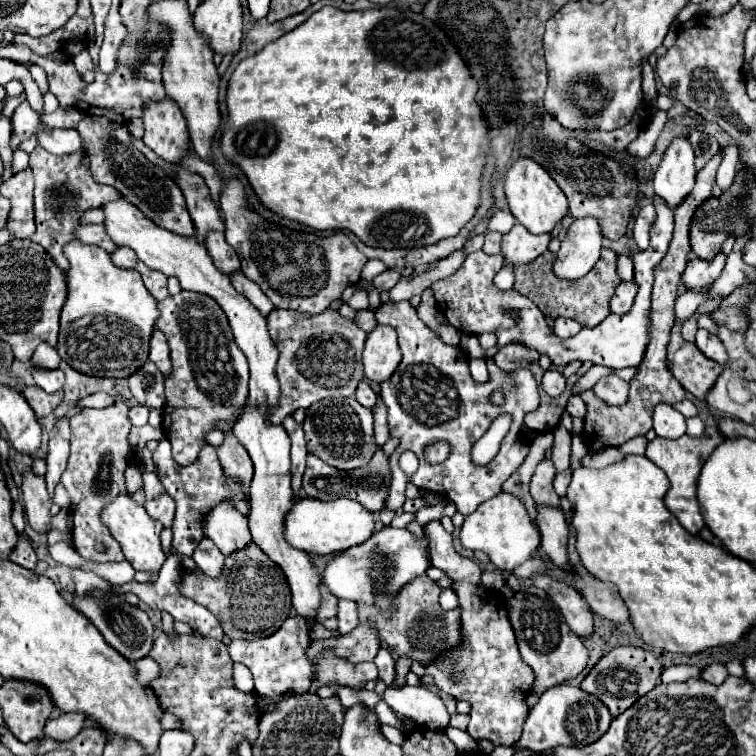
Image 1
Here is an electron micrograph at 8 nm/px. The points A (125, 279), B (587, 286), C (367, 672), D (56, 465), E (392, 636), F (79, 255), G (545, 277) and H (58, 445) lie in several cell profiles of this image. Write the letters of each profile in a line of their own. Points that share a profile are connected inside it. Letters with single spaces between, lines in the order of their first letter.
A F
B G
C
D H
E

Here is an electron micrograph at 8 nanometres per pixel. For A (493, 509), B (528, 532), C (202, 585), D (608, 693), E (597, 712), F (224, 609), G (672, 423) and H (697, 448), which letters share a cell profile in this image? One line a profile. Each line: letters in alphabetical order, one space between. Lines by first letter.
A B
C F
D
E
G
H

